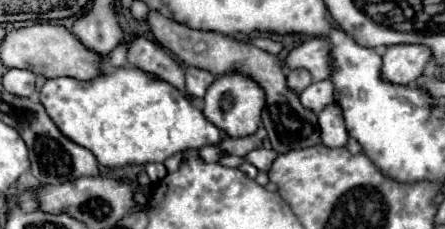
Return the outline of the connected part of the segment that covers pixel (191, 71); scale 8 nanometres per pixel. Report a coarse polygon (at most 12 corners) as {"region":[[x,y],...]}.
{"region":[[185,66],[187,92],[203,98],[215,76],[207,70]]}

